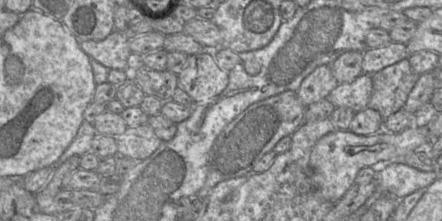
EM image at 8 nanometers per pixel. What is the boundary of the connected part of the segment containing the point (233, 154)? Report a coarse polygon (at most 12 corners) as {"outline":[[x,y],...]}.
{"outline":[[296,91],[241,112],[214,141],[203,199],[304,123]]}

